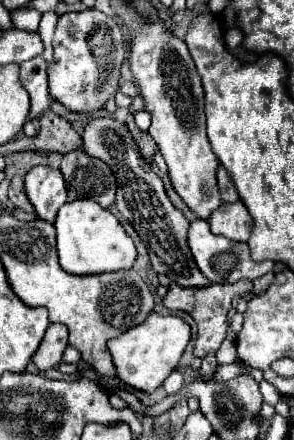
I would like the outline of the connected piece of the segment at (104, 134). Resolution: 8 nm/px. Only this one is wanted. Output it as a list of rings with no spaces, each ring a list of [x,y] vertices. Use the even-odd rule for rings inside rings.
[[[96,118],[96,120],[88,122],[88,126],[84,128],[82,140],[84,140],[84,152],[88,156],[104,160],[110,166],[112,174],[116,176],[116,184],[118,184],[116,208],[136,228],[138,236],[146,244],[152,268],[158,274],[168,276],[178,286],[186,286],[186,288],[208,286],[210,280],[206,280],[202,276],[202,272],[198,270],[198,266],[192,258],[192,252],[188,248],[188,242],[186,242],[188,220],[168,200],[160,176],[142,158],[128,128],[112,118]]]

